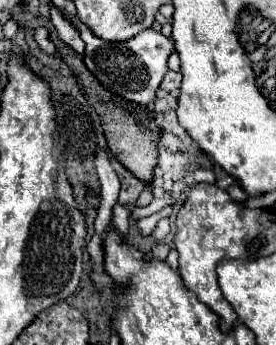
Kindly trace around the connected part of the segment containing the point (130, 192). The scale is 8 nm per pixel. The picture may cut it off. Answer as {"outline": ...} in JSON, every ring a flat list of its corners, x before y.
{"outline":[[112,157,110,161,112,161,112,167,118,173,120,183,122,183,122,189,120,189,120,195,118,195,118,203,120,205,132,205,132,203,136,203,136,199,142,193,142,189,146,187,146,183,140,181,140,179,136,179,132,173,128,173,128,169,124,169,118,163,116,157]]}

